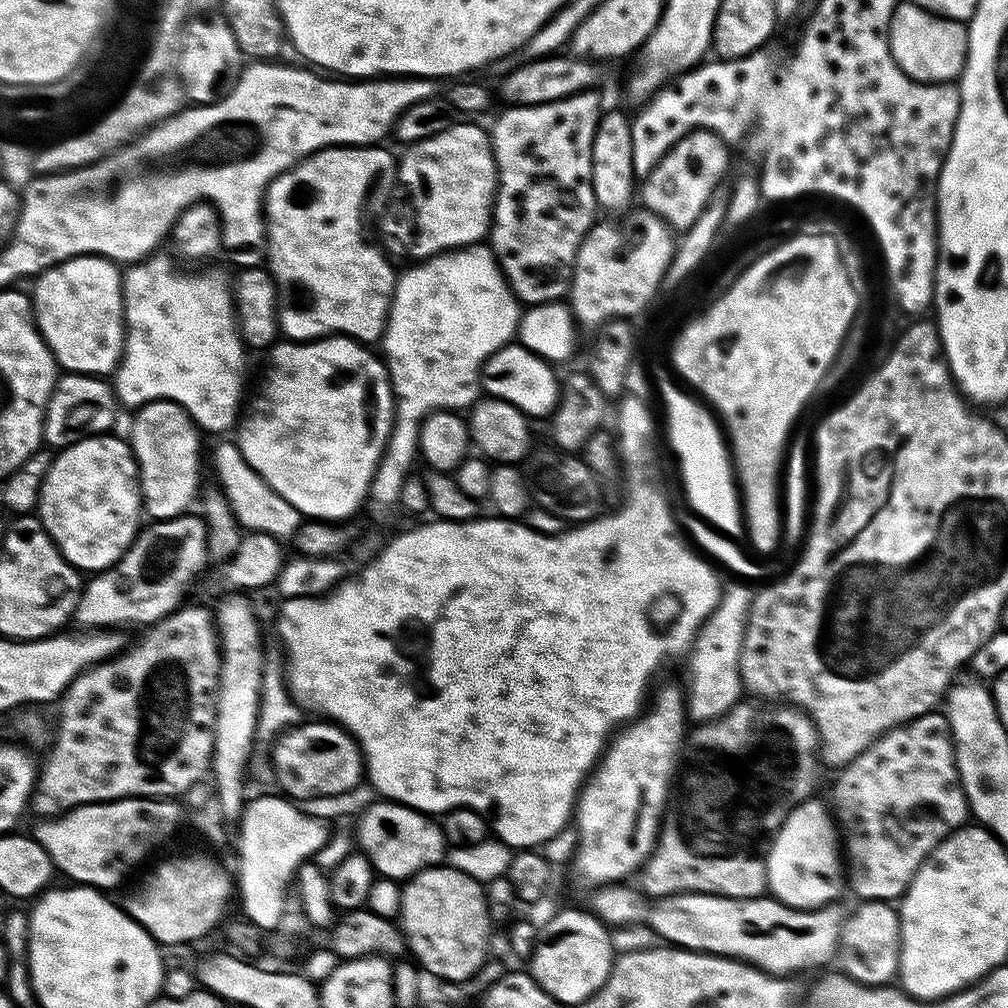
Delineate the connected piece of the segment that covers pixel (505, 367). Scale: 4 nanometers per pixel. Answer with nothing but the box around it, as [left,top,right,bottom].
[480,342,560,419]

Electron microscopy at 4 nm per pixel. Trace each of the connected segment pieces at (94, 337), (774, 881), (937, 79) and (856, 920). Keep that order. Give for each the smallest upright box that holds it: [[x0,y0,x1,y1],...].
[[34,256,124,377],[768,798,842,908],[888,2,968,84],[839,900,900,985]]

